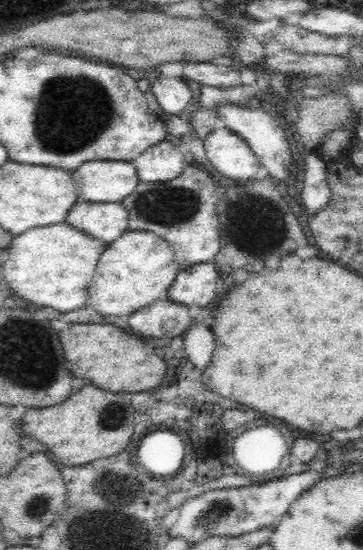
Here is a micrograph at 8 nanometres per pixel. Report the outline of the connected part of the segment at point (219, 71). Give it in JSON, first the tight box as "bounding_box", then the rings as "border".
{"bounding_box":[181,62,242,88],"border":[[[186,62],[181,78],[183,80],[193,79],[202,86],[222,88],[242,84],[242,76],[237,70],[231,70],[231,67],[215,65],[211,62]]]}

